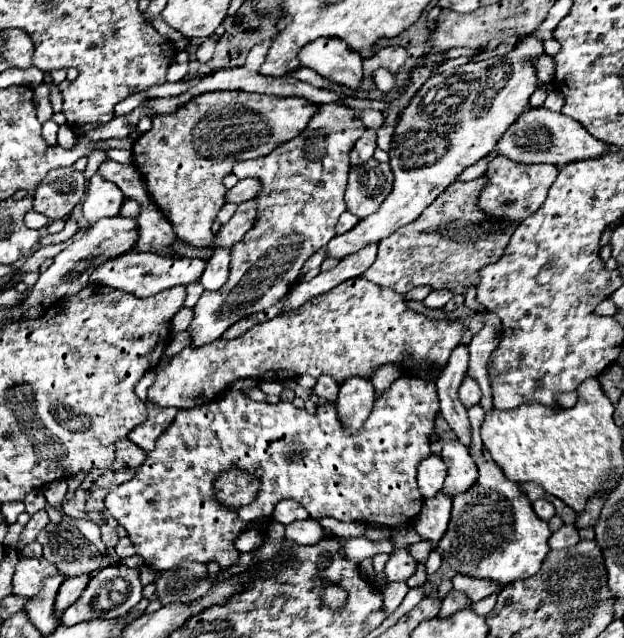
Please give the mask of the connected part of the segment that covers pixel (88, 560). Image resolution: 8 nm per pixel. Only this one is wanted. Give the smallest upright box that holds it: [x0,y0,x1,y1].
[38,524,102,576]

